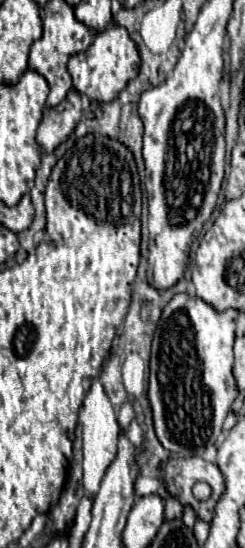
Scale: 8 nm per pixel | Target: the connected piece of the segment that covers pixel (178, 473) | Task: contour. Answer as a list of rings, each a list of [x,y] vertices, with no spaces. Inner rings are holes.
[[[170,456],[166,462],[162,462],[160,470],[168,494],[174,496],[182,506],[190,506],[196,512],[198,520],[212,522],[212,510],[216,508],[220,494],[224,494],[224,474],[220,474],[220,468],[216,464],[202,458]],[[200,480],[212,486],[212,496],[206,502],[198,502],[192,496],[192,486]]]

